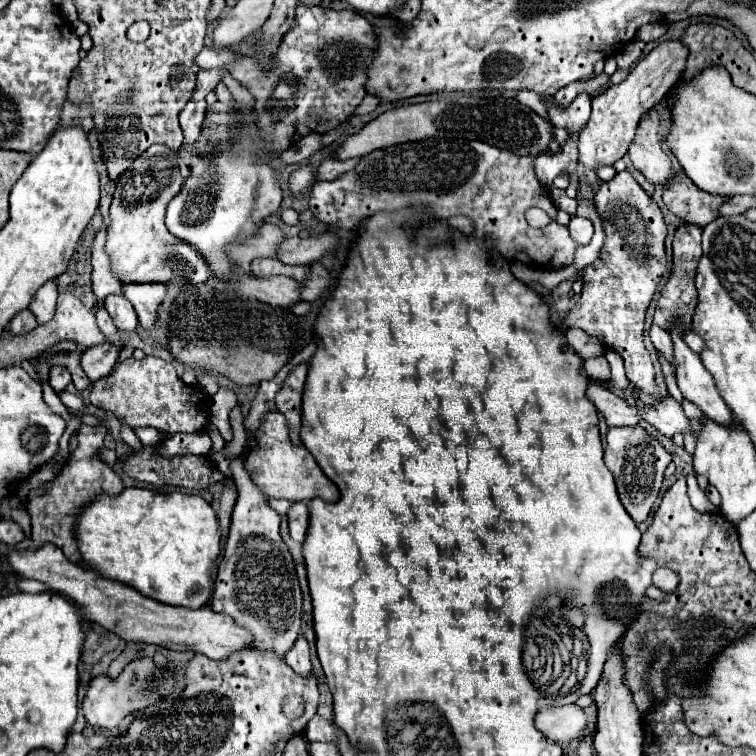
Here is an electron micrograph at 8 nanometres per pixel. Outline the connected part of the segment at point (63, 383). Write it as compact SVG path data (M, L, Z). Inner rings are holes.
M51 368L49 372L49 384L53 390L63 392L71 384L71 374L65 368Z

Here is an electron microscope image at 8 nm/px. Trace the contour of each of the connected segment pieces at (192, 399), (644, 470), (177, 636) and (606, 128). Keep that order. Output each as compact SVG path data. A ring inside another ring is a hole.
M145 356L143 360L129 358L119 362L109 376L93 384L89 402L99 408L111 410L133 430L139 426L153 426L161 430L165 438L175 432L199 432L201 428L205 428L209 422L211 406L211 398L207 402L207 396L201 388L183 384L171 362L157 356Z
M641 426L631 428L609 428L607 432L607 448L605 448L605 464L615 476L617 492L621 504L629 512L629 516L639 524L645 522L653 502L659 496L659 488L663 482L663 472L671 462L671 454L659 444L659 440L651 438L647 430Z
M47 542L41 548L13 550L7 554L7 562L21 578L39 580L51 590L61 592L69 596L73 602L81 604L81 608L87 614L87 620L101 624L105 630L115 632L127 642L155 644L173 650L191 650L197 654L205 654L213 660L225 660L235 652L253 648L253 634L247 628L235 624L231 616L217 614L207 606L191 610L191 608L161 604L153 598L139 594L131 586L103 578L97 572L67 560L65 554L55 544Z
M671 40L659 44L631 68L629 76L621 84L615 84L603 94L593 98L591 118L579 134L579 164L583 164L585 170L595 170L599 166L613 166L617 160L625 156L629 144L633 142L639 120L677 82L677 78L685 68L685 60L687 60L687 48L681 42Z

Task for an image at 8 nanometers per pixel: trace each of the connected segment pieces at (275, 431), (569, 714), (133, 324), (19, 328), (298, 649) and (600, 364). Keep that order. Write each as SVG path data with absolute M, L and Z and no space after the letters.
M273 412L265 416L259 430L259 448L251 450L245 458L245 470L249 472L251 480L269 496L269 498L283 498L293 502L311 502L313 498L321 498L325 502L337 502L341 498L339 488L321 472L315 458L305 446L293 446L289 440L289 426L281 412Z
M575 704L543 708L537 712L537 728L553 742L581 742L587 730L587 714Z
M107 296L105 308L119 330L131 332L137 328L137 314L133 312L133 306L129 304L129 300L125 300L125 296Z
M29 308L21 310L19 314L15 314L13 320L9 322L9 330L11 330L13 334L17 334L17 332L29 332L29 330L33 330L35 326L37 326L37 318L33 316L33 312L31 312Z
M299 634L299 638L295 640L293 648L287 652L285 662L301 676L307 676L311 672L311 660L309 660L309 644L305 640L303 634Z
M603 356L585 360L585 372L595 382L607 382L609 380L609 364Z

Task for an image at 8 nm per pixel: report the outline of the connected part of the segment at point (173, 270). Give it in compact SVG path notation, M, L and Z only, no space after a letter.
M151 146L145 154L131 162L119 176L113 202L109 208L109 226L105 254L111 262L111 272L121 284L201 284L209 280L205 260L187 242L177 240L165 228L165 208L175 194L179 194L183 176L179 172L177 152L167 146Z

